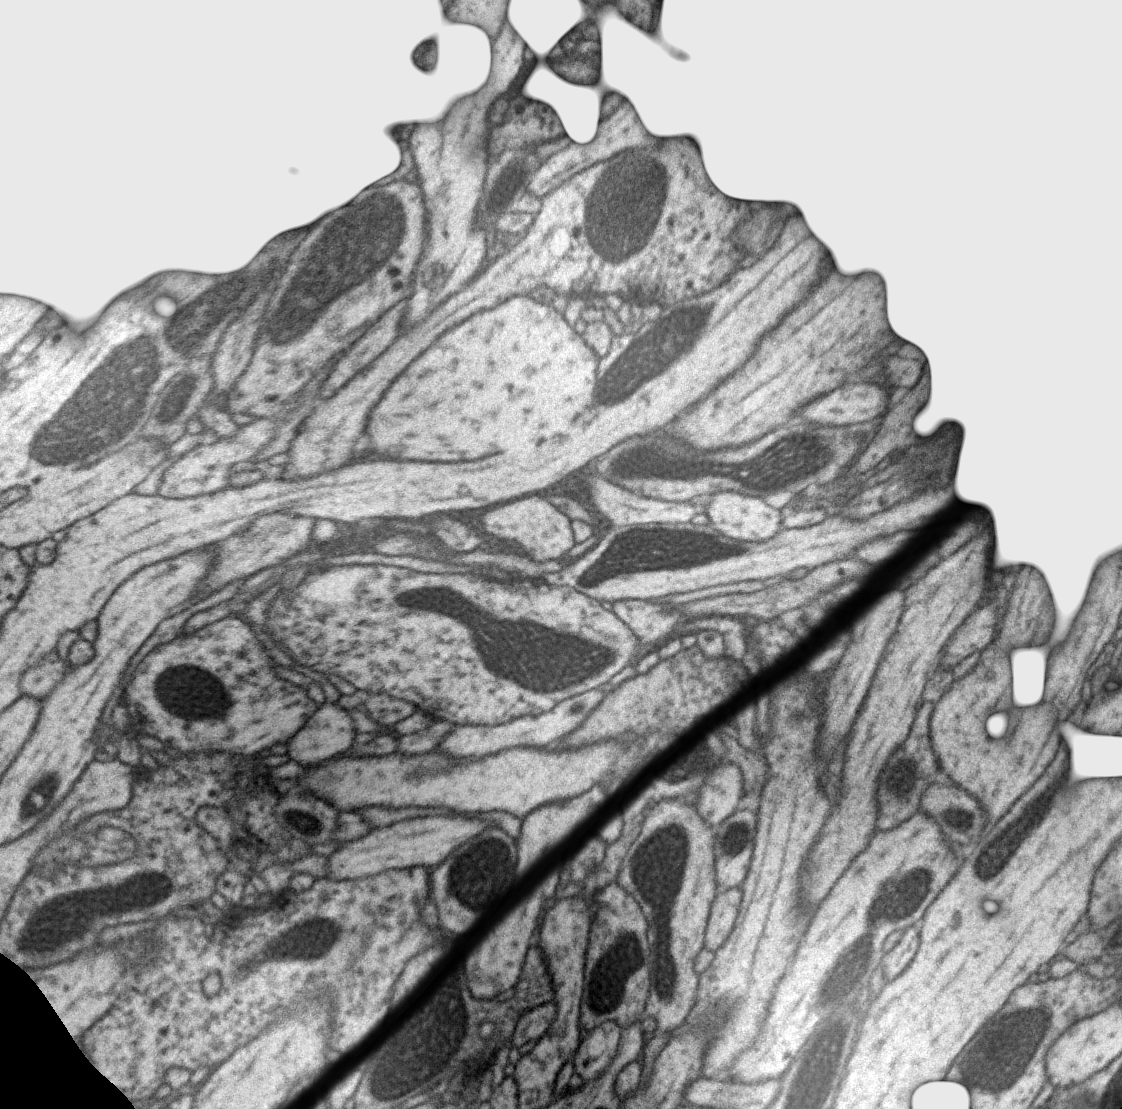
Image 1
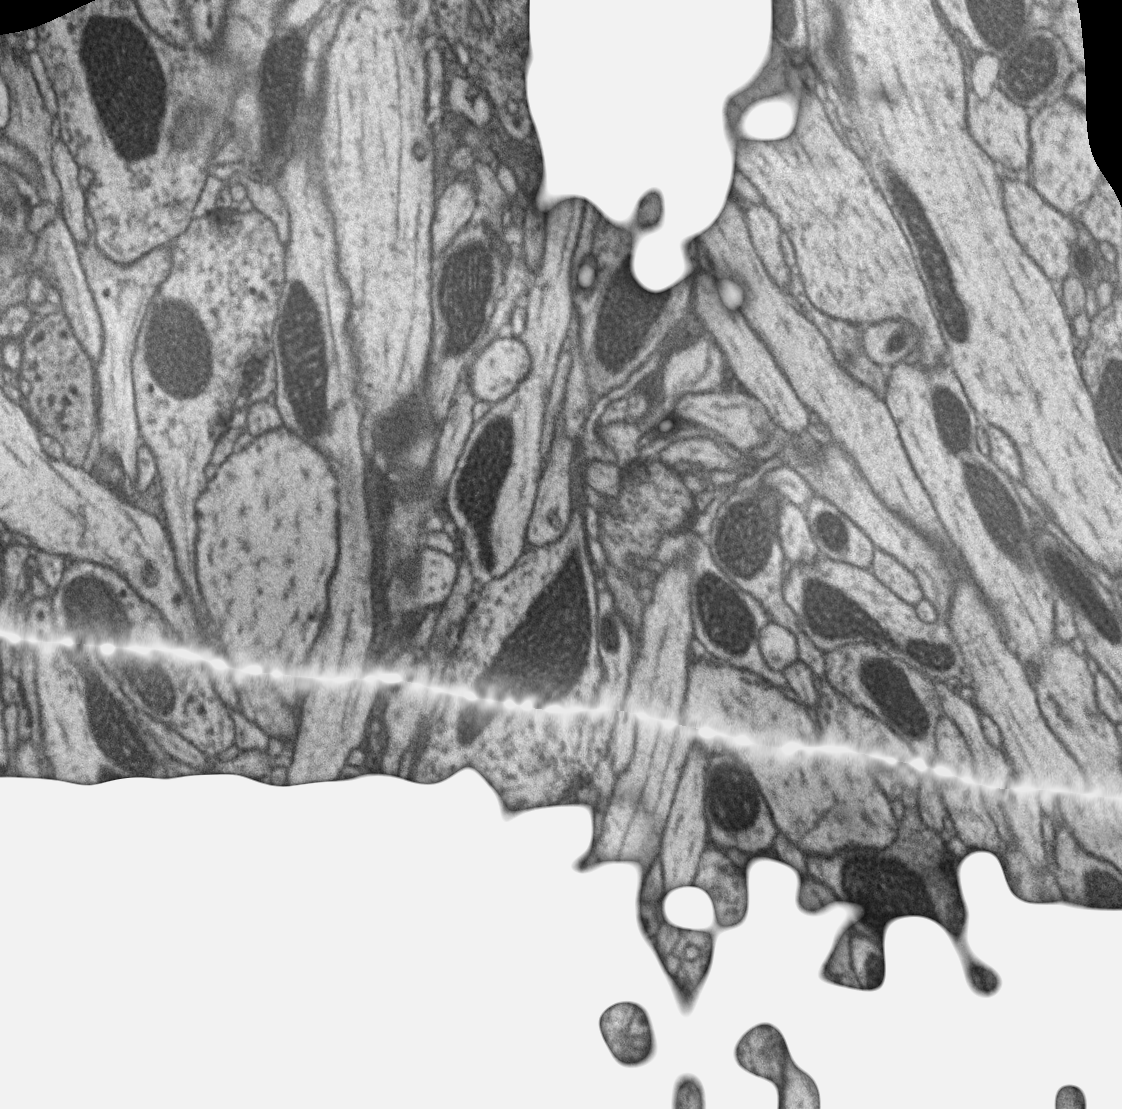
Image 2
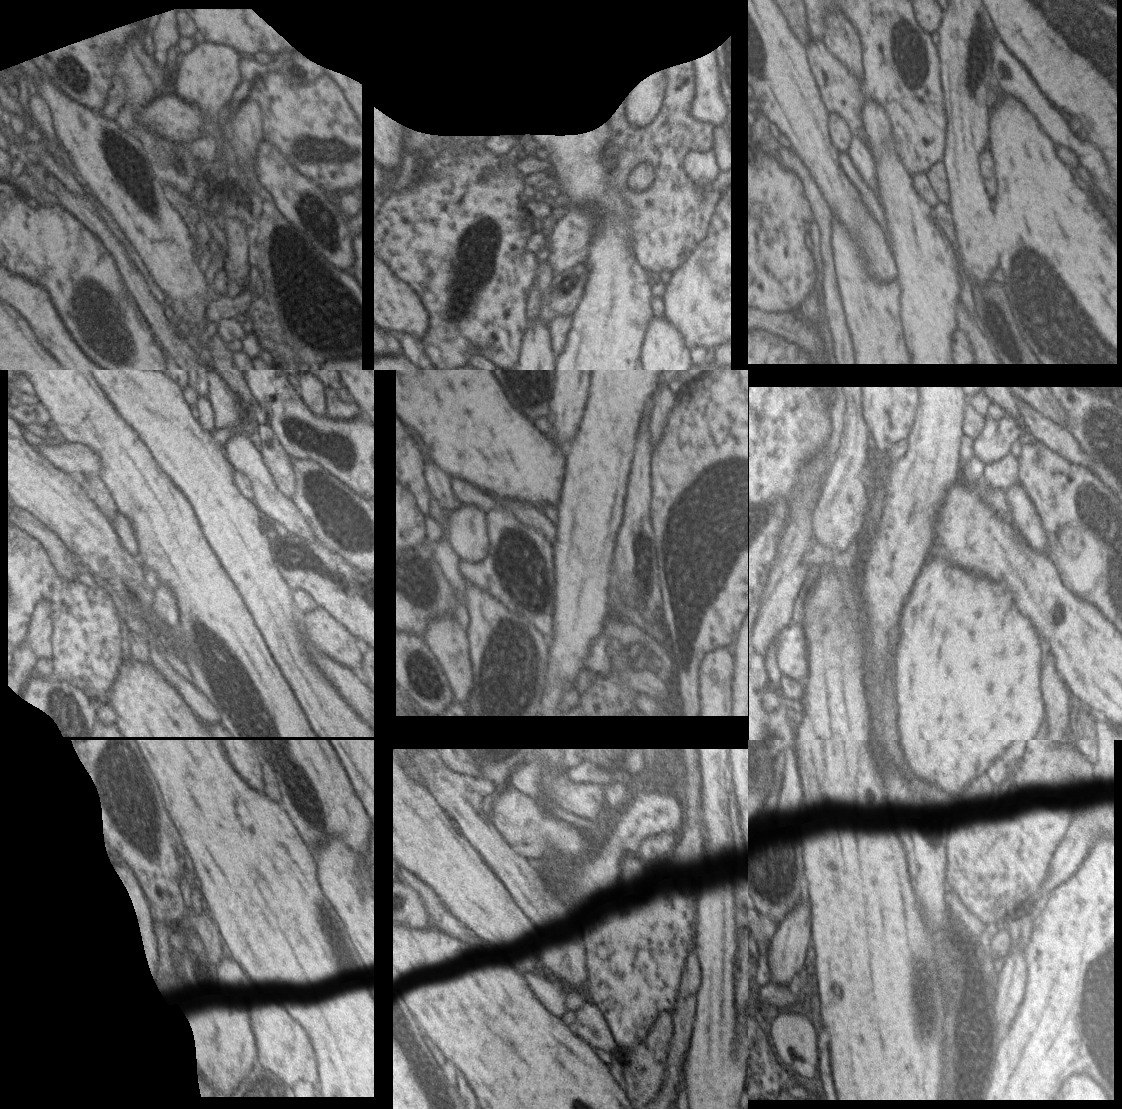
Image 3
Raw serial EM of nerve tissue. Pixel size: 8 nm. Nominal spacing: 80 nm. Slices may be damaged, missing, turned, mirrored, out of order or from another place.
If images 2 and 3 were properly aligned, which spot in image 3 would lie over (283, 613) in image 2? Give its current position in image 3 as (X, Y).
(952, 605)

